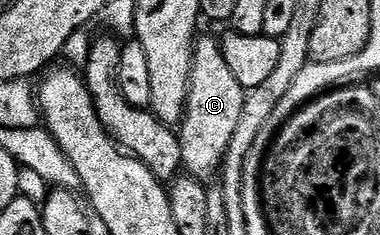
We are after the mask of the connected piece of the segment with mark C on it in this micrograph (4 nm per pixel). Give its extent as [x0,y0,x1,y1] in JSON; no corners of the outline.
[178,38,245,181]

